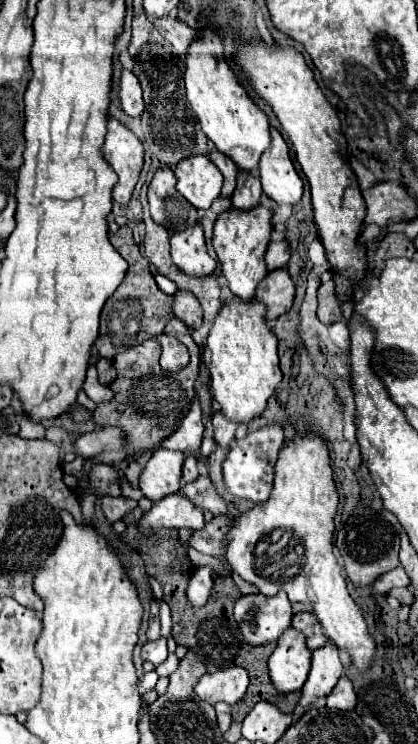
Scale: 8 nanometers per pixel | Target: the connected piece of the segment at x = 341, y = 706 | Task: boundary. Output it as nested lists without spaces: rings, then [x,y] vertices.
[[[341,676],[337,686],[327,694],[327,708],[337,710],[353,710],[357,704],[357,696],[353,692],[351,680],[347,676]]]

